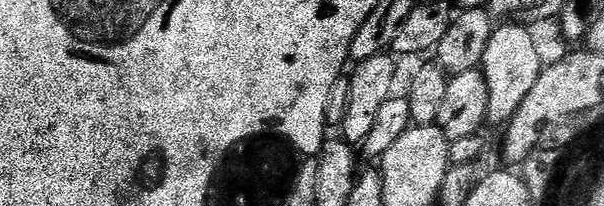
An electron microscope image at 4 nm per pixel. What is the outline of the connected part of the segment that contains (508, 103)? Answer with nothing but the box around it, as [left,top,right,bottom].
[482,23,542,125]

